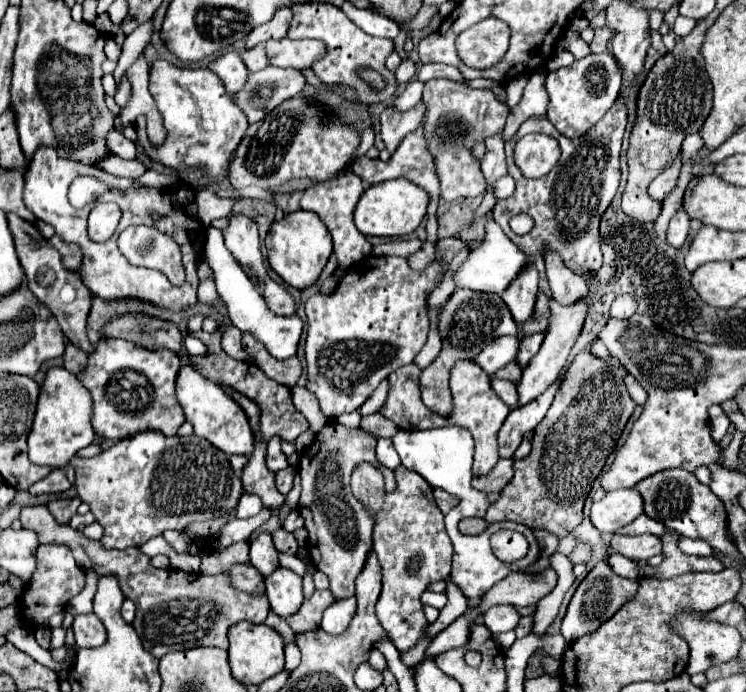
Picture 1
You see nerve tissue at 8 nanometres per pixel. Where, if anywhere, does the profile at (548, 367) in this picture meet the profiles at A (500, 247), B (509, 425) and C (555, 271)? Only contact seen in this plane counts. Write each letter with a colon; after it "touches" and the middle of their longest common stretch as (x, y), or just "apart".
A: apart
B: touches (542, 391)
C: touches (567, 304)

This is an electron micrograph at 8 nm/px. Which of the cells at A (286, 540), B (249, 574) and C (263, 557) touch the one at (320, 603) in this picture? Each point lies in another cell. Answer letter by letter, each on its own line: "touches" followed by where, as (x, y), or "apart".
A: apart
B: apart
C: apart

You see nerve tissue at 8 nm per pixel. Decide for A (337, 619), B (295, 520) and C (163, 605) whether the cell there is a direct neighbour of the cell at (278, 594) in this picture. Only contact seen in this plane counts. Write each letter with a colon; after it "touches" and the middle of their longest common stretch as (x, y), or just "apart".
A: apart
B: apart
C: touches (268, 601)

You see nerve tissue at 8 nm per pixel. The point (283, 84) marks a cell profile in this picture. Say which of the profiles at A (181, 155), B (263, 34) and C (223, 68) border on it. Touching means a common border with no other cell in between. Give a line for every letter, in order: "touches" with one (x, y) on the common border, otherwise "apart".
A: touches (241, 110)
B: apart
C: touches (244, 85)

